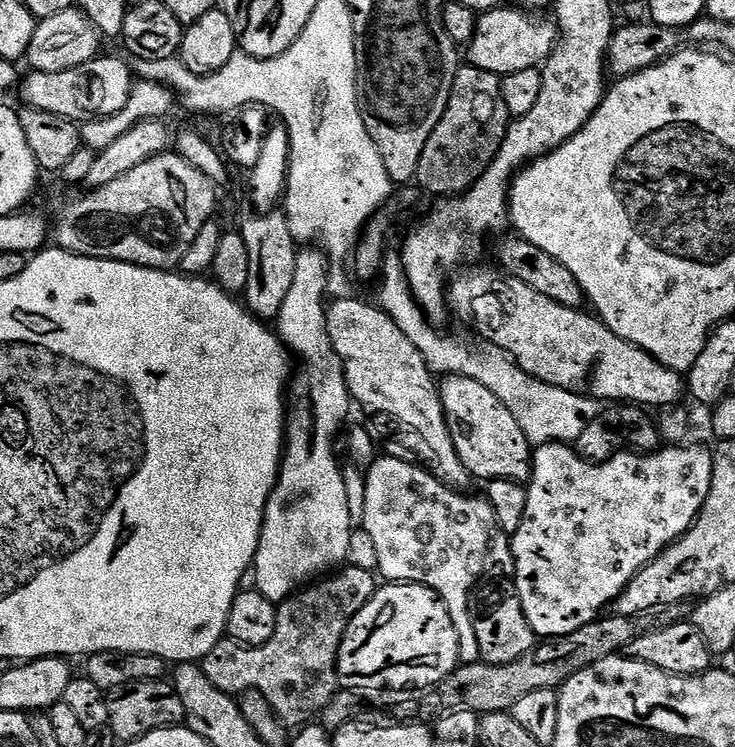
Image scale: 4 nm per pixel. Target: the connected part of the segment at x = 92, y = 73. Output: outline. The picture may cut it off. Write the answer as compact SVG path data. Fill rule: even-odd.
M103 56L61 72L29 71L18 88L23 103L29 108L37 108L73 122L87 122L118 114L118 110L122 110L132 96L134 77L128 69L127 59Z

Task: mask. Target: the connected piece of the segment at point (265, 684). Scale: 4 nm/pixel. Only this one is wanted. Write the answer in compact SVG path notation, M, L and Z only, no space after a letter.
M344 566L293 592L288 599L280 601L277 607L276 625L270 642L260 648L250 648L231 638L220 640L214 650L210 650L210 654L203 658L202 667L206 678L210 678L210 682L214 682L218 690L228 693L229 696L239 697L246 692L261 692L276 717L285 725L303 726L309 723L313 718L319 717L330 698L334 698L334 694L341 687L336 663L342 638L358 610L362 610L362 606L366 606L366 602L370 602L376 593L378 580L375 579L377 580L377 577L371 572Z

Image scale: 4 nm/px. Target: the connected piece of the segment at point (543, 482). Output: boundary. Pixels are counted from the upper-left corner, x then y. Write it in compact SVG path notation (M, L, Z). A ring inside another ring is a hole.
M542 444L532 453L532 476L526 481L526 514L522 514L522 526L511 533L510 543L512 557L516 563L514 569L514 583L518 590L518 598L522 602L522 610L535 630L537 637L551 638L574 634L574 630L582 630L590 622L600 619L604 608L615 605L622 594L622 590L638 573L641 572L655 556L659 556L665 548L671 546L680 537L685 536L692 528L696 516L702 510L706 498L710 494L712 485L712 458L713 453L704 448L688 448L689 446L664 446L655 452L641 454L631 450L619 452L601 464L591 464L576 453L575 447L566 444Z

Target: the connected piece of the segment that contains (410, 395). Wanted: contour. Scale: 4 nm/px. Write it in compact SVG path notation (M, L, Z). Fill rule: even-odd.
M340 298L327 305L327 326L330 342L344 364L348 395L368 412L377 412L396 423L397 444L391 455L411 464L419 464L447 488L467 489L474 477L462 466L440 397L437 377L426 366L422 354L402 334L402 328L377 305L356 298Z

